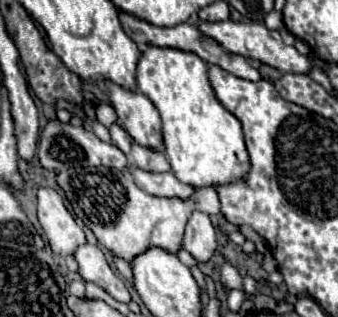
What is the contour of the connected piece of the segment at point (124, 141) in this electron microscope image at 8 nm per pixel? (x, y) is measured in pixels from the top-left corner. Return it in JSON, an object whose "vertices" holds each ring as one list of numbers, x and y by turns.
{"vertices":[[112,124,112,126,110,126,110,138,112,138,112,144,118,146,124,154,130,152,130,136,128,136,128,132,124,132,118,124]]}

